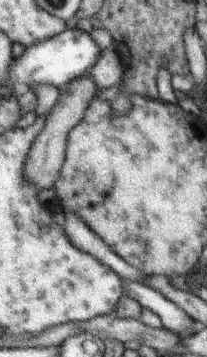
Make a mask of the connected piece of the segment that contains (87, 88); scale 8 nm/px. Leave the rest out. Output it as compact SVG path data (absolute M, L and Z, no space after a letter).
M89 73L70 82L60 89L60 96L50 114L46 116L42 132L36 137L24 163L23 174L25 180L35 185L38 189L52 188L58 178L60 169L65 159L65 142L71 128L83 117L85 108L96 95L97 86Z

